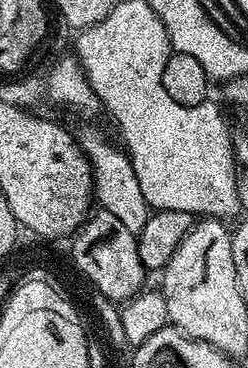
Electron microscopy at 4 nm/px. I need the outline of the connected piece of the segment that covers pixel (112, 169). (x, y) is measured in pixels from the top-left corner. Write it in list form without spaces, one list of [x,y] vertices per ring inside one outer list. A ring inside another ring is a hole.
[[[85,126],[81,131],[76,131],[75,137],[82,152],[89,157],[89,167],[93,169],[95,198],[96,201],[101,201],[98,202],[100,209],[111,212],[111,216],[127,224],[127,228],[140,232],[143,224],[147,224],[151,208],[143,196],[143,188],[139,188],[139,180],[128,153],[116,141],[109,142],[108,136],[93,126]]]

